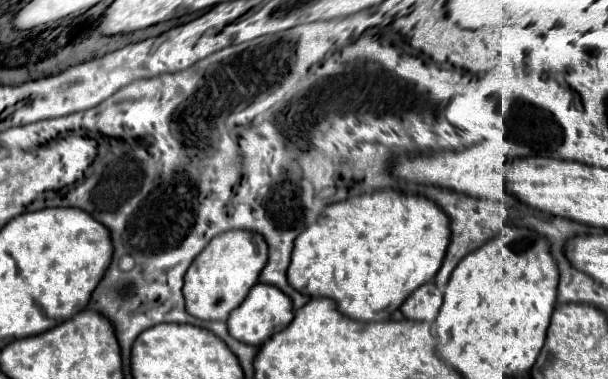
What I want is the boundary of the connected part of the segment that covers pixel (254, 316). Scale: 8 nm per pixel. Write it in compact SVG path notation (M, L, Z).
M258 282L258 284L252 286L252 290L248 292L246 300L244 300L236 310L232 310L232 314L230 314L230 318L228 318L228 330L230 330L230 334L232 334L236 340L240 340L240 342L244 342L244 344L260 346L260 344L264 344L272 334L276 334L276 332L280 332L282 328L286 328L292 318L294 318L292 300L290 300L282 290L278 290L276 286Z

